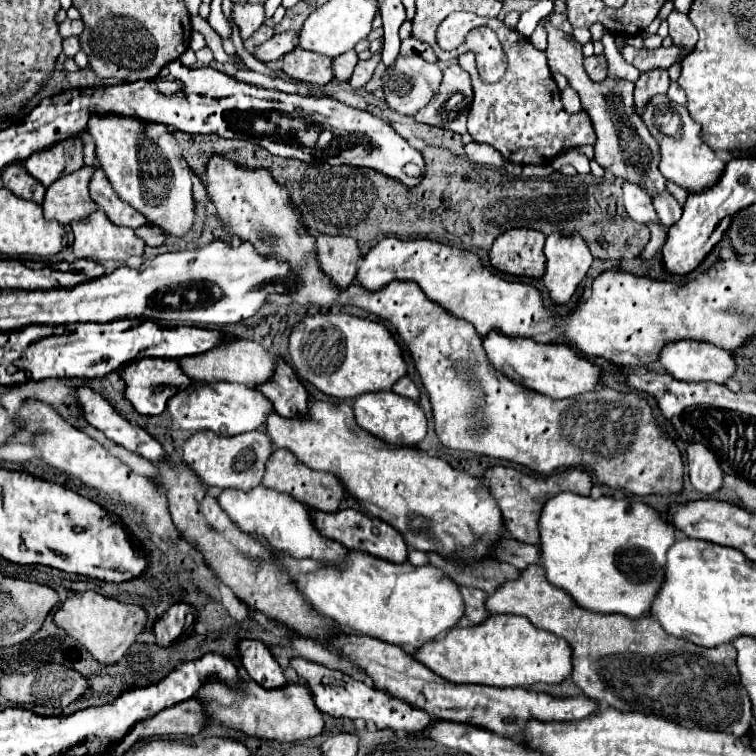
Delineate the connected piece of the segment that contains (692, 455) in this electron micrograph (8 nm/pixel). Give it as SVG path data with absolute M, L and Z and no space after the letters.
M689 443L687 447L687 467L693 487L705 495L719 491L723 483L723 471L715 455L701 443Z

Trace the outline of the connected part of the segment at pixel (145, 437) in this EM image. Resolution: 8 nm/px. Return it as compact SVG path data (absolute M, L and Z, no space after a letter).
M79 387L77 389L79 403L83 407L85 419L103 431L111 441L117 445L123 445L125 449L157 463L165 459L165 449L157 439L153 439L145 429L131 425L125 417L121 417L99 393L95 393L89 387Z

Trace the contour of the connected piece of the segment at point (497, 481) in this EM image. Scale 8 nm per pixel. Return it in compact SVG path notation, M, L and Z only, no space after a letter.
M493 467L485 473L485 481L487 481L491 495L495 495L503 511L503 519L505 519L509 535L523 543L539 543L539 513L547 499L563 491L571 491L577 495L589 495L593 487L589 473L583 469L565 469L565 471L553 473L543 479L543 477L533 477L533 475L529 477L527 473L511 469L511 467Z

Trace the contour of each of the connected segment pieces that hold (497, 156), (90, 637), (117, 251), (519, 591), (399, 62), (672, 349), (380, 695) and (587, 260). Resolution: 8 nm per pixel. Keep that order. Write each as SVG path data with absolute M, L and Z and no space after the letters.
M467 143L465 145L465 155L473 161L473 163L479 163L479 165L485 165L485 167L495 167L495 169L501 169L505 159L503 155L491 147L491 145L485 145L485 143Z
M85 591L85 593L75 593L61 605L61 609L55 613L55 623L61 629L65 629L71 637L81 641L85 649L99 663L113 665L137 641L139 633L143 633L147 623L147 613L141 605L129 605L129 603L103 597L95 591Z
M95 211L87 221L71 223L75 257L97 261L127 261L133 255L143 255L145 243L129 227L113 225L103 211Z
M531 565L529 569L521 571L521 577L517 581L509 581L493 595L489 595L487 609L491 613L523 615L535 627L563 637L573 647L573 683L589 699L607 701L619 711L643 711L649 715L653 713L683 727L725 731L733 733L735 737L743 737L753 725L751 701L747 691L741 687L741 677L735 665L737 651L731 643L719 645L715 649L703 649L679 637L667 635L665 629L651 617L631 619L619 613L591 613L587 609L581 609L571 599L571 595L547 581L545 569L541 565Z
M397 55L393 69L387 67L383 75L385 103L399 115L415 115L437 93L441 77L443 73L435 63L427 63L421 57Z
M675 341L663 349L659 361L679 381L725 385L735 373L733 355L703 341Z
M293 659L291 667L299 673L299 677L307 679L317 707L331 717L365 719L365 721L373 721L377 729L391 729L391 731L405 731L405 733L423 733L433 725L433 719L423 709L417 709L381 689L369 687L363 681L355 681L353 677L341 671L335 671L335 669L331 671L307 659Z
M551 233L545 241L545 257L547 267L543 283L551 301L565 305L593 263L589 247L579 235L565 237L561 233Z

